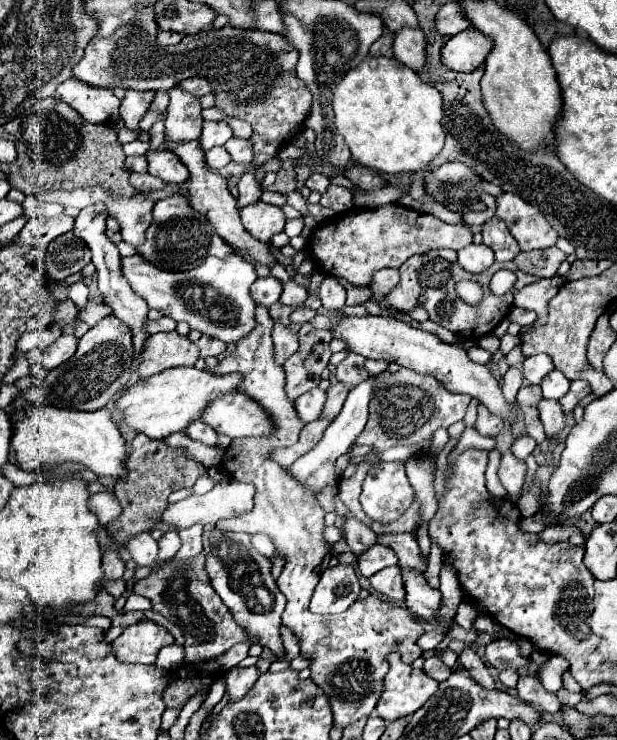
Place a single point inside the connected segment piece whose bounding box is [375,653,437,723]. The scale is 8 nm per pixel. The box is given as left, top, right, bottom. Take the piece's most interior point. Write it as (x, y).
(406, 689)

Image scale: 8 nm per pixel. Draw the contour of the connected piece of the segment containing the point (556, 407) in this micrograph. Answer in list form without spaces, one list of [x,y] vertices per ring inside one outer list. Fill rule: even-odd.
[[[543,399],[541,405],[539,405],[539,417],[541,417],[541,423],[545,427],[547,439],[557,439],[561,435],[563,427],[565,427],[563,411],[561,411],[559,401],[555,401],[555,399]]]

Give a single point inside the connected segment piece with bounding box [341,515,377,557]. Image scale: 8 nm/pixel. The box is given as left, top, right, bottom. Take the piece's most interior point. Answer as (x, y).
(359, 538)

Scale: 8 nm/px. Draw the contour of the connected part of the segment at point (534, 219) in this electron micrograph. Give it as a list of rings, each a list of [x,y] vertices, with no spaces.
[[[503,193],[497,197],[495,215],[505,221],[521,251],[547,249],[553,247],[559,239],[557,231],[545,221],[539,209],[533,209],[533,205],[525,203],[515,193]]]

